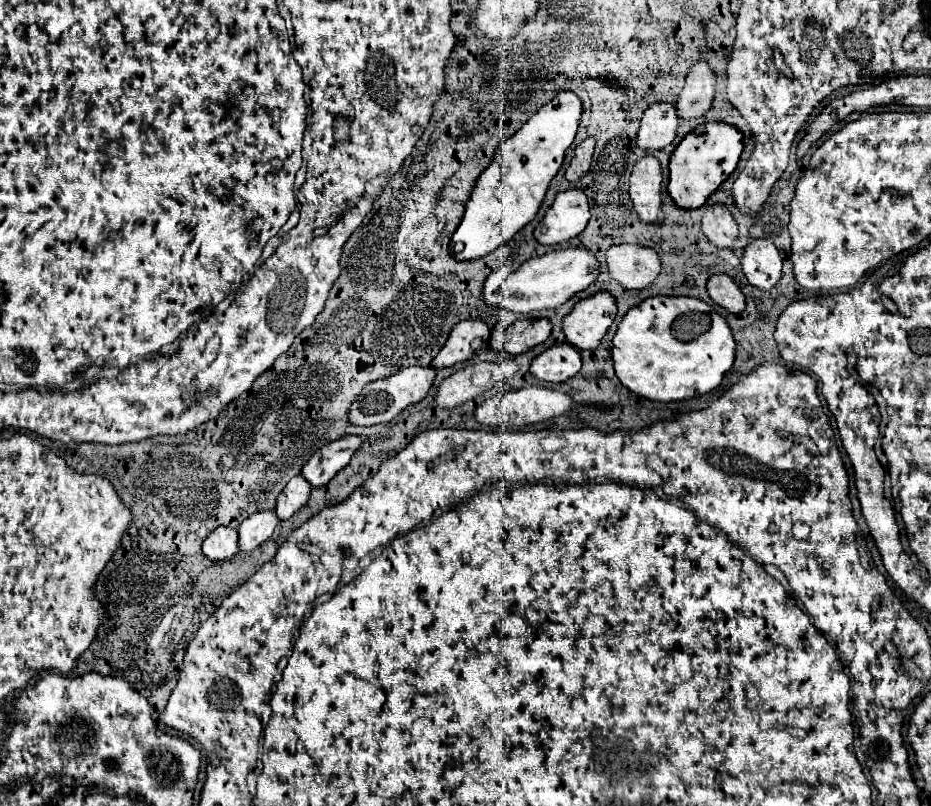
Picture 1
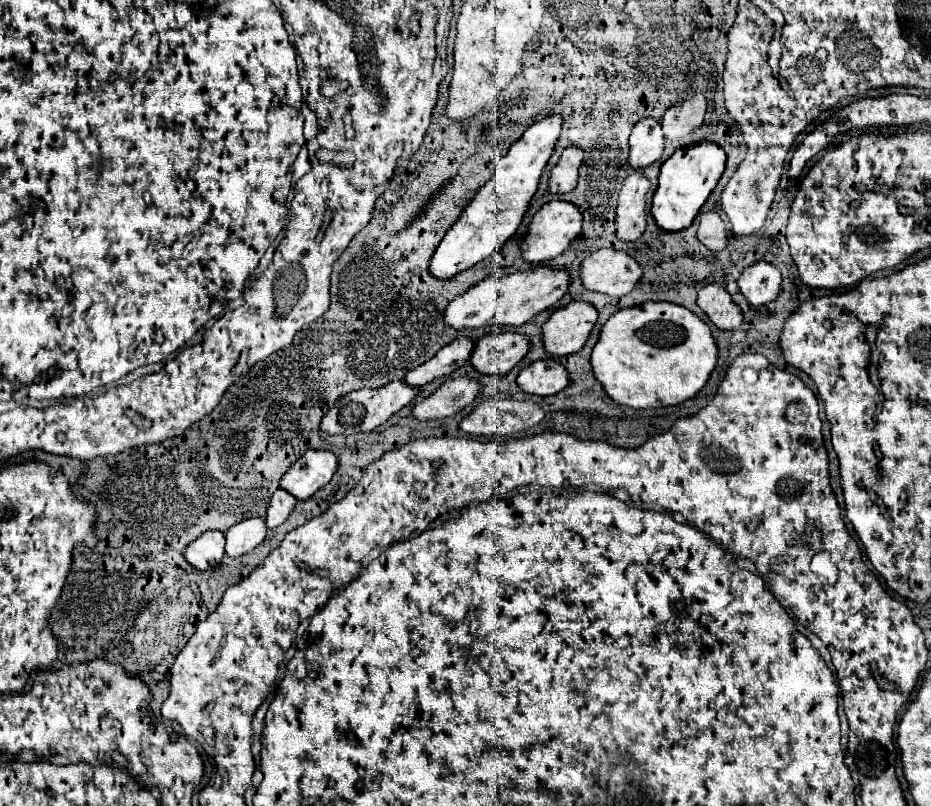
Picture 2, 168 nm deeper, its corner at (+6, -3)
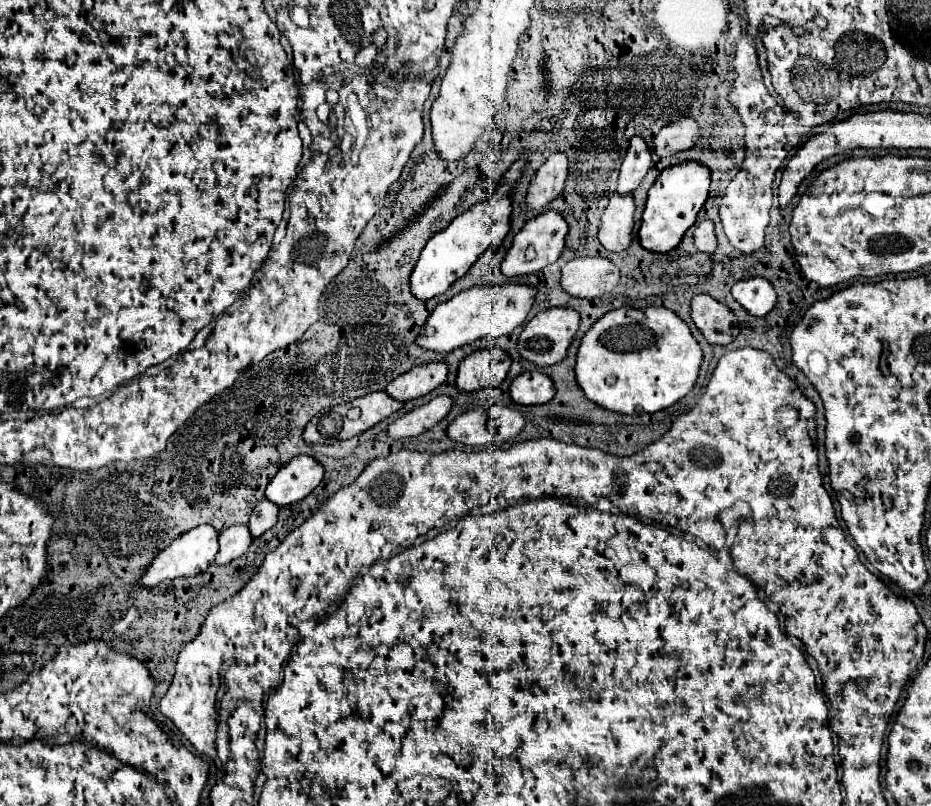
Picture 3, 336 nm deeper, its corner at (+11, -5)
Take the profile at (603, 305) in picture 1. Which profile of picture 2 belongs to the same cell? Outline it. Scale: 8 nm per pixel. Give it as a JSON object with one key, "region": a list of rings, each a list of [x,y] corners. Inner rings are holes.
{"region":[[[571,301],[557,309],[541,327],[543,347],[553,357],[565,357],[579,351],[593,325],[597,321],[597,309],[585,301]]]}

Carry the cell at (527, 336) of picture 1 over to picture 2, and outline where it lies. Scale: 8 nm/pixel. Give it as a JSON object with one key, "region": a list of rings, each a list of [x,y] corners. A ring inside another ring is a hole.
{"region":[[[489,333],[475,343],[469,363],[481,375],[509,373],[529,351],[529,337],[519,333]]]}

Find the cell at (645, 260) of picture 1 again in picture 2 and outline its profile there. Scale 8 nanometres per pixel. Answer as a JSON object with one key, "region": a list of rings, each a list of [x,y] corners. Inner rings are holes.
{"region":[[[597,249],[581,263],[581,283],[585,289],[609,297],[623,297],[641,279],[639,263],[617,249]]]}

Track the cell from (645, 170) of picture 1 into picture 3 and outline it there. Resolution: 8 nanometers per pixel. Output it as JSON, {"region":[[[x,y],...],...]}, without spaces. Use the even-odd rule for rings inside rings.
{"region":[[[610,195],[610,203],[602,213],[602,225],[598,241],[608,251],[624,251],[632,241],[634,229],[634,197],[632,195]]]}

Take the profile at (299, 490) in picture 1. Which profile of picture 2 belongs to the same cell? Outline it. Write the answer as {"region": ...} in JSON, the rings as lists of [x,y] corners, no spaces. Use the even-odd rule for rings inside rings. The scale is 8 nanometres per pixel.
{"region":[[[283,489],[275,491],[275,495],[271,497],[271,503],[267,507],[267,515],[265,515],[267,529],[275,529],[277,525],[281,525],[293,511],[295,503],[297,503],[297,499],[291,497],[287,491],[283,491]]]}

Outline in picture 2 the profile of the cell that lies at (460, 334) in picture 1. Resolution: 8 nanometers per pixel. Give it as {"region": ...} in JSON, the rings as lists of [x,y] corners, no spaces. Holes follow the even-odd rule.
{"region":[[[467,337],[455,339],[453,343],[445,345],[433,359],[429,359],[427,363],[409,371],[403,381],[407,381],[407,385],[411,385],[411,387],[413,385],[423,387],[423,385],[431,383],[433,379],[447,377],[449,373],[459,369],[469,359],[471,351],[473,351],[473,341],[471,339],[467,339]]]}

